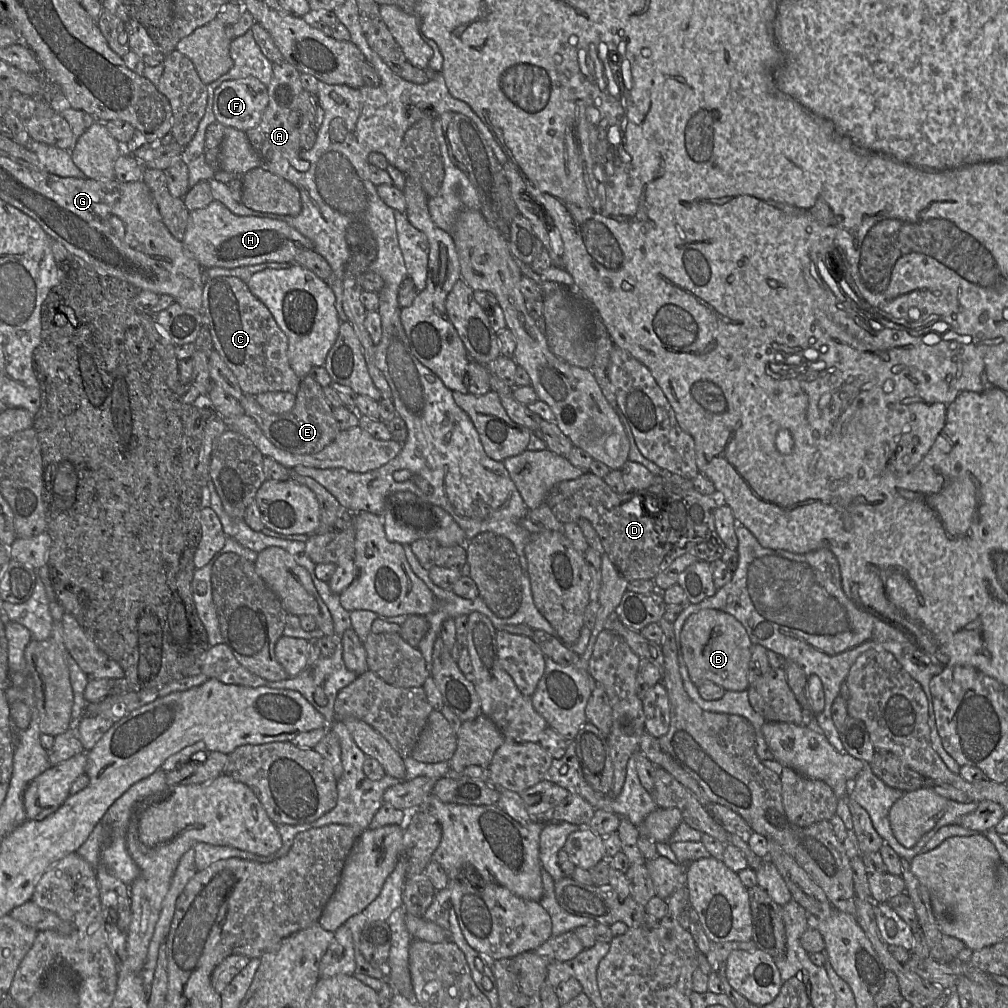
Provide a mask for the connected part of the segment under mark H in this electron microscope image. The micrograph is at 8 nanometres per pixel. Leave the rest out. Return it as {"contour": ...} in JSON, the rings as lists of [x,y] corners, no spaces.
{"contour":[[[215,200],[203,209],[190,212],[182,243],[203,269],[230,269],[267,262],[293,263],[300,251],[313,250],[313,242],[287,223],[267,217],[237,216]]]}

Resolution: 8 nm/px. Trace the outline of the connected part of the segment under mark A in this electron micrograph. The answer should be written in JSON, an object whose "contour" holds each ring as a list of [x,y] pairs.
{"contour":[[[284,62],[273,66],[273,76],[267,86],[269,101],[259,124],[248,130],[246,136],[260,158],[265,163],[277,163],[287,160],[299,172],[309,169],[310,163],[299,157],[300,145],[300,112],[297,110],[297,98],[304,90],[300,81],[300,72],[291,64]]]}

